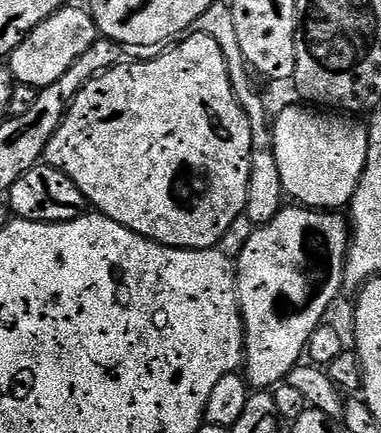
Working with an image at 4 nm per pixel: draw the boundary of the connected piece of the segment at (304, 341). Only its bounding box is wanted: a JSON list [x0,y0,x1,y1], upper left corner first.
[236,206,351,392]

